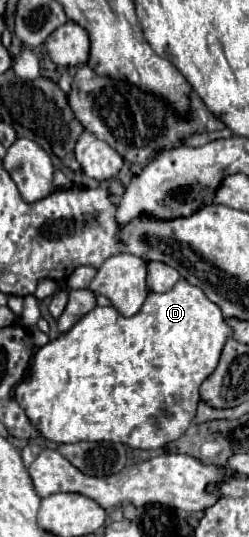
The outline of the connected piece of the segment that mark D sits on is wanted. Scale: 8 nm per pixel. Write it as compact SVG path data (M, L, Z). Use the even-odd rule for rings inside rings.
M180 279L176 283L176 287L172 287L166 293L148 293L142 309L132 317L122 317L114 307L94 307L68 333L64 333L62 337L50 341L48 345L44 345L42 349L36 351L26 377L16 387L16 401L26 411L26 415L30 417L32 425L50 441L56 441L56 443L118 441L118 443L124 443L124 445L136 447L136 449L160 449L166 443L178 439L188 429L188 425L192 423L192 419L196 415L196 407L200 403L200 391L198 389L200 389L202 381L214 373L214 369L218 365L218 359L220 359L220 353L222 353L222 347L230 337L232 337L232 329L226 325L220 307L216 303L212 303L204 295L202 289L190 285L186 279Z

